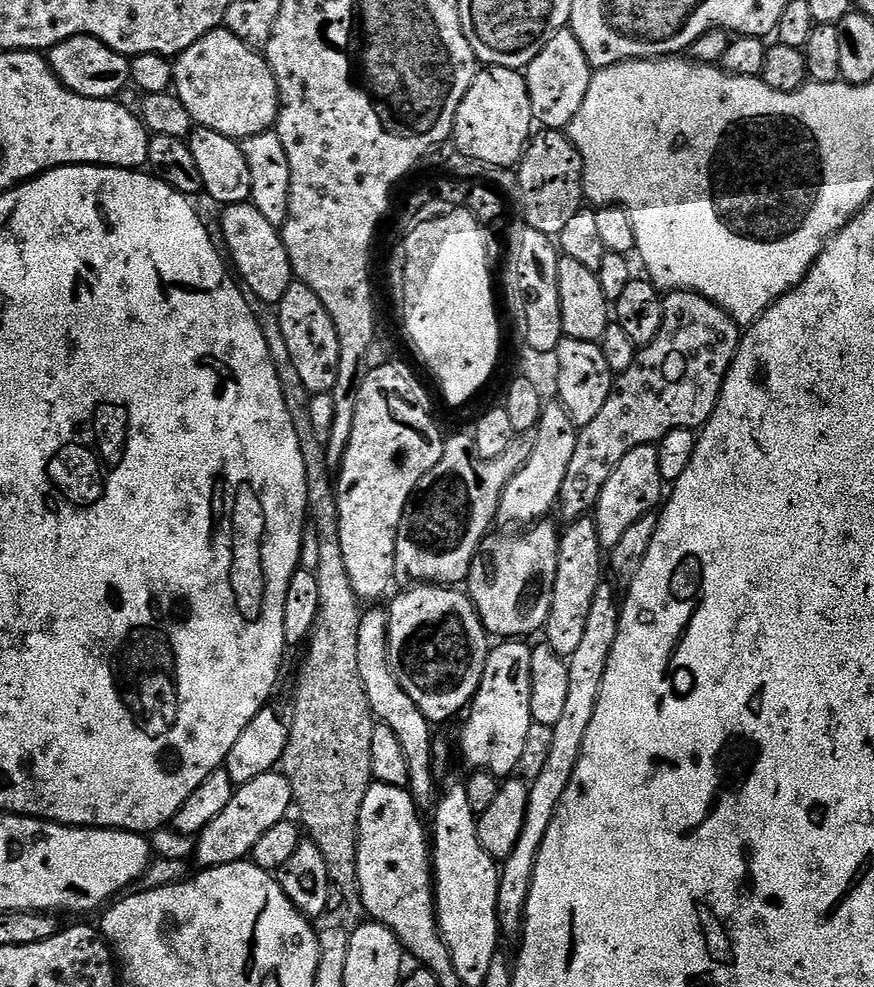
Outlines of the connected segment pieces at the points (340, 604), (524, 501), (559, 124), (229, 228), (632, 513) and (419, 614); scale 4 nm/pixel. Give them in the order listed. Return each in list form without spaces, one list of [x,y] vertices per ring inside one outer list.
[[[283,346],[273,349],[272,361],[278,374],[278,382],[282,382],[282,398],[286,402],[290,422],[294,422],[294,434],[298,434],[298,450],[302,450],[302,466],[306,466],[306,498],[310,526],[316,531],[318,538],[318,566],[315,571],[319,591],[318,618],[311,636],[306,641],[308,653],[300,664],[300,685],[296,688],[296,713],[293,714],[292,720],[290,716],[286,750],[283,751],[280,770],[291,784],[293,805],[299,809],[299,821],[305,833],[310,834],[311,843],[316,844],[322,852],[331,885],[339,888],[344,897],[345,915],[348,914],[352,922],[358,922],[366,913],[357,882],[357,834],[362,801],[366,796],[366,790],[374,782],[371,769],[371,739],[374,738],[374,730],[378,723],[366,698],[366,686],[362,686],[362,674],[358,674],[358,626],[362,604],[354,594],[350,574],[346,574],[346,562],[342,562],[336,485],[330,471],[328,449],[325,444],[318,442],[314,435],[314,426],[310,423],[308,406],[310,394],[306,386],[302,386],[302,378],[298,375],[294,361]]]
[[[558,402],[545,403],[542,414],[536,423],[534,450],[530,454],[530,462],[522,466],[514,478],[506,484],[502,492],[500,505],[496,511],[495,523],[505,524],[512,528],[515,524],[531,526],[543,521],[551,508],[557,507],[562,490],[562,481],[566,478],[566,469],[570,466],[574,446],[576,445],[576,424],[570,418],[567,410]]]
[[[571,30],[554,34],[554,38],[550,38],[550,42],[546,42],[546,46],[542,46],[542,54],[538,54],[538,58],[534,58],[534,62],[530,62],[523,73],[530,94],[530,110],[533,121],[544,130],[567,129],[571,125],[572,119],[578,114],[578,110],[582,110],[582,102],[586,102],[586,90],[590,90],[593,71],[592,63],[582,50],[582,42],[578,42],[578,38]]]
[[[250,202],[227,205],[221,212],[224,213],[218,217],[218,223],[224,235],[226,256],[235,275],[253,297],[256,295],[264,304],[279,305],[282,294],[286,294],[286,290],[290,290],[294,283],[290,254],[286,254],[281,229],[272,224],[270,218],[265,218],[258,211],[258,206]]]
[[[655,444],[638,446],[618,462],[614,474],[610,474],[606,486],[594,509],[594,519],[598,530],[600,547],[610,550],[618,546],[619,540],[626,535],[626,530],[646,514],[656,512],[661,507],[662,497],[666,492],[666,481],[658,470],[658,450]]]
[[[422,584],[419,586],[409,587],[404,590],[404,593],[393,602],[392,605],[387,605],[388,614],[388,666],[392,673],[398,678],[398,682],[402,686],[402,690],[406,690],[406,694],[410,694],[410,698],[414,698],[414,706],[418,706],[418,710],[422,710],[422,714],[426,714],[426,718],[431,720],[433,725],[440,726],[447,720],[452,720],[456,715],[463,713],[465,709],[472,703],[472,699],[476,696],[476,691],[480,688],[482,682],[482,674],[484,667],[488,661],[488,654],[490,651],[490,633],[485,628],[478,610],[474,606],[472,597],[468,595],[467,591],[461,590],[456,586],[441,586],[439,584]]]

